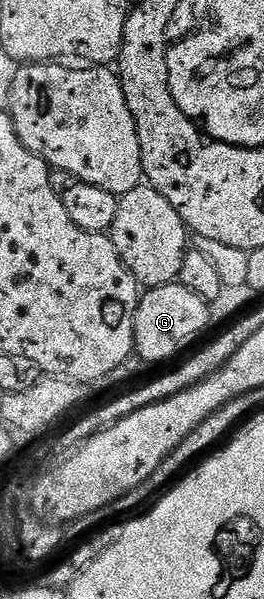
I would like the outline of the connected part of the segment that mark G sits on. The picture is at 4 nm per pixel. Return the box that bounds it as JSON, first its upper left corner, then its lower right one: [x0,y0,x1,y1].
[134,283,211,361]

